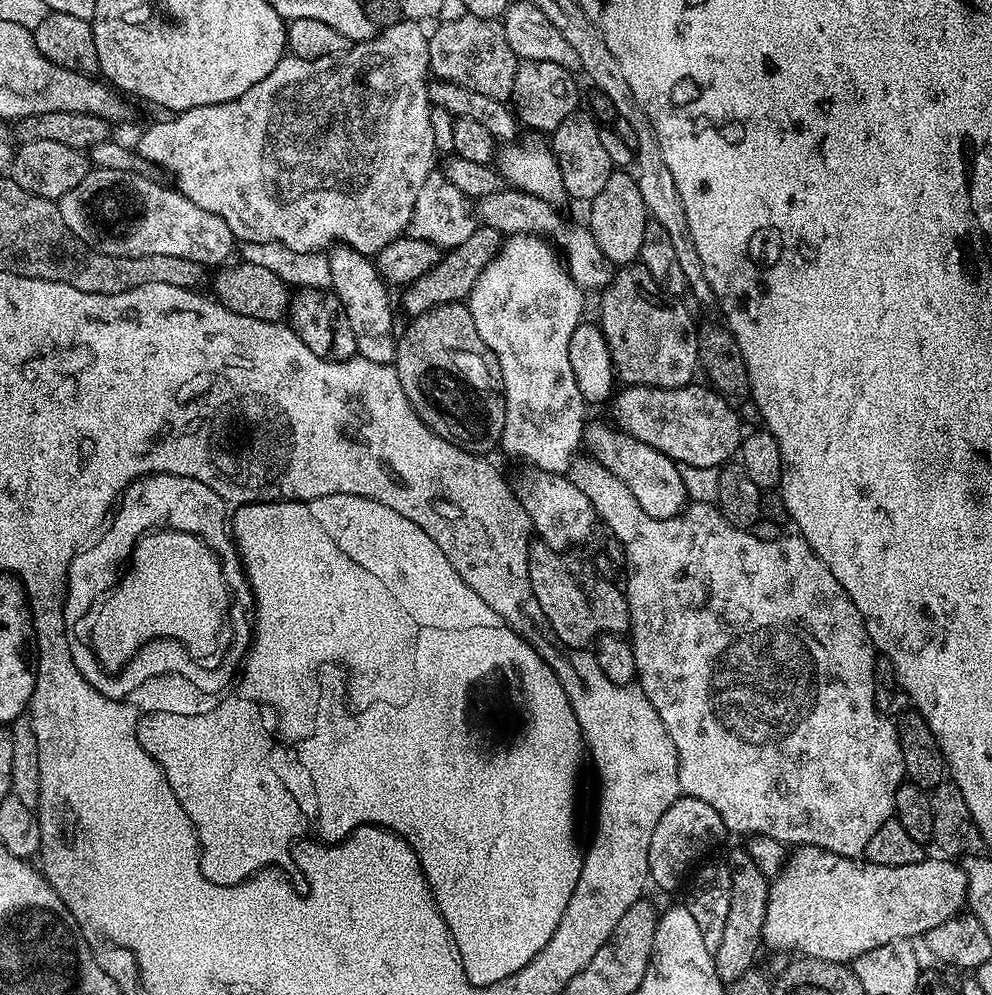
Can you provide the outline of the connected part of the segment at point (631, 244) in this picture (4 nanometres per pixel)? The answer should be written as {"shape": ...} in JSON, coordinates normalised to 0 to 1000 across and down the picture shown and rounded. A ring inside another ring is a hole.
{"shape":[[[617,172],[615,179],[611,179],[611,187],[607,187],[607,192],[596,201],[595,209],[597,214],[594,215],[591,225],[610,258],[621,267],[638,264],[647,251],[647,239],[651,235],[655,220],[651,203],[647,203],[647,191],[640,176],[636,172]]]}

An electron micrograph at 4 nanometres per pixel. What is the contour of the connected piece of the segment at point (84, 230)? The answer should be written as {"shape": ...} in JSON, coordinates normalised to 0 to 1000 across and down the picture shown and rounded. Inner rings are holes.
{"shape":[[[94,168],[58,202],[67,227],[79,239],[116,257],[175,255],[175,259],[192,259],[207,267],[225,266],[236,241],[229,223],[212,211],[204,211],[204,207],[196,207],[176,188],[164,189],[141,176],[140,172]]]}

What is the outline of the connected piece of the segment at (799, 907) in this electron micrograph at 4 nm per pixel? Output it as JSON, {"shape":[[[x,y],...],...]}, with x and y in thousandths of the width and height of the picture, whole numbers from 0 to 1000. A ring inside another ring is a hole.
{"shape":[[[820,848],[805,849],[799,856],[802,857],[799,860],[797,857],[791,863],[789,874],[774,889],[769,948],[773,952],[775,949],[775,954],[778,955],[789,955],[795,959],[809,959],[811,962],[821,965],[832,965],[833,967],[841,967],[842,969],[855,969],[858,966],[864,965],[866,961],[873,959],[877,955],[885,955],[885,951],[893,951],[893,947],[919,945],[920,943],[930,942],[932,937],[942,935],[942,931],[950,931],[950,927],[954,927],[960,921],[965,920],[973,912],[976,903],[976,880],[972,877],[972,873],[967,867],[961,866],[956,862],[948,862],[952,864],[932,862],[927,866],[921,866],[920,869],[889,870],[879,868],[876,864],[870,862],[841,858],[837,854],[826,852]]]}

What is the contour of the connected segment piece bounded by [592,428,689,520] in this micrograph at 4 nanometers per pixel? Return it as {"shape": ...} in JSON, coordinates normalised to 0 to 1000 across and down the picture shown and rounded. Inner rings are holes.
{"shape":[[[615,430],[600,432],[597,438],[597,448],[600,451],[598,457],[604,465],[631,486],[639,496],[640,504],[647,509],[647,513],[651,513],[651,517],[664,523],[686,518],[695,502],[686,478],[686,469],[673,457],[659,452],[653,445],[639,440],[628,432],[622,435]]]}

